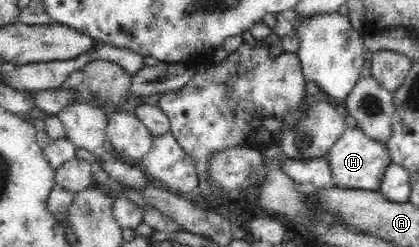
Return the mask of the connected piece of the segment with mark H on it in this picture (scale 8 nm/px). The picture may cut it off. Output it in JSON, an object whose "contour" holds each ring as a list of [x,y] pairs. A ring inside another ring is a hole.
{"contour":[[[346,128],[342,138],[332,147],[329,157],[333,182],[341,189],[377,191],[381,187],[388,165],[392,164],[387,143],[370,138],[362,129]]]}

